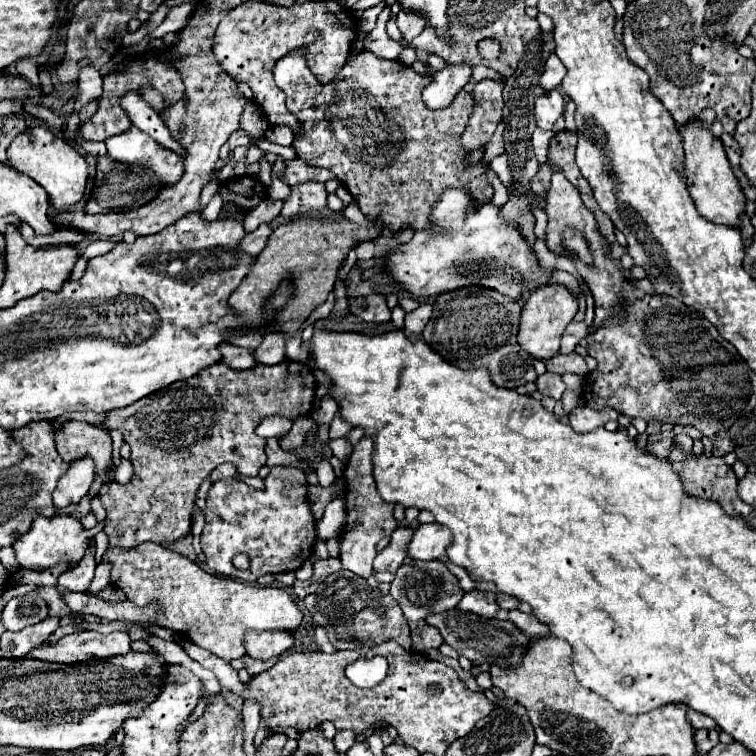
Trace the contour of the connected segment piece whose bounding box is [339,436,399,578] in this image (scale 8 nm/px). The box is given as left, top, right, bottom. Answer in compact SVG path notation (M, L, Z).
M363 436L355 444L353 454L349 458L349 464L345 468L345 480L347 480L347 492L345 492L347 524L345 524L343 532L341 532L341 554L339 554L339 560L341 560L345 570L351 570L351 572L355 572L361 578L369 578L373 574L373 560L377 556L377 542L381 538L393 534L393 530L399 526L399 522L393 516L395 504L385 502L379 496L377 488L375 488L371 454L373 454L373 440Z

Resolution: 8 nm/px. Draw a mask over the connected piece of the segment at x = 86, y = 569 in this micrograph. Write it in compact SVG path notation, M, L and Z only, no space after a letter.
M93 552L85 554L85 558L73 566L71 570L67 570L65 574L59 576L59 584L57 590L59 594L67 594L67 592L87 592L93 574L95 574L95 560L93 560Z

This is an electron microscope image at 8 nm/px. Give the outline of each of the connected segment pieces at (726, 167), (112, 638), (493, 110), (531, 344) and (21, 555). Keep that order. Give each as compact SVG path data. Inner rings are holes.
M693 120L679 128L685 160L683 160L683 176L687 182L689 196L693 204L697 206L697 212L715 222L715 224L729 224L739 226L739 214L745 210L745 196L739 188L739 182L731 170L729 160L725 158L725 148L721 146L721 140L713 136L711 128L705 126L701 120Z
M75 632L63 636L55 646L39 646L31 650L33 658L57 664L81 664L87 660L107 660L111 656L127 654L131 648L131 638L125 632L113 634L93 634L93 632Z
M481 80L473 88L475 108L469 118L469 124L465 128L465 134L461 136L463 146L467 150L477 150L487 144L487 140L493 136L497 124L501 122L501 110L503 110L503 82L497 80Z
M551 284L537 288L533 294L529 294L521 312L521 324L517 332L519 346L537 360L553 358L559 352L559 338L575 314L577 314L577 298L565 286Z
M55 514L51 518L45 516L37 516L31 524L31 530L19 538L13 544L17 562L21 568L27 570L41 570L41 568L51 568L59 562L79 562L89 546L89 538L91 538L91 530L85 530L81 526L79 520L67 516L67 514Z

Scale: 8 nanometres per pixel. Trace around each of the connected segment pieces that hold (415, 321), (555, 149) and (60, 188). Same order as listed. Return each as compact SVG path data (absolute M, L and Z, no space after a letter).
M421 304L417 310L413 310L413 312L409 312L407 316L405 316L405 336L409 338L409 340L417 340L419 338L419 334L421 334L421 330L425 328L425 324L429 322L429 318L431 318L431 304Z
M567 130L557 132L551 138L551 146L549 146L549 166L559 168L573 184L577 184L583 198L593 198L593 192L587 186L589 182L577 170L575 146L577 146L577 134L575 132L567 132Z
M33 126L27 128L23 134L19 134L7 150L9 164L15 170L33 178L37 184L41 184L51 198L51 206L57 212L65 212L69 210L69 206L75 206L83 198L85 182L87 182L85 158L65 140L67 138L61 132L53 132L47 126Z

